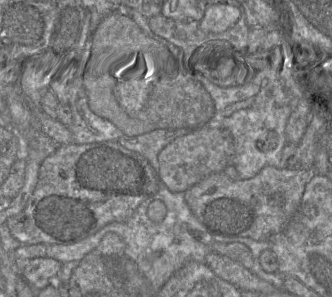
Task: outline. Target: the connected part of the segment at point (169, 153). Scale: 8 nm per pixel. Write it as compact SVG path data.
M201 128L176 138L159 154L160 182L172 192L185 193L211 174L223 172L232 164L235 155L234 139L227 129Z

